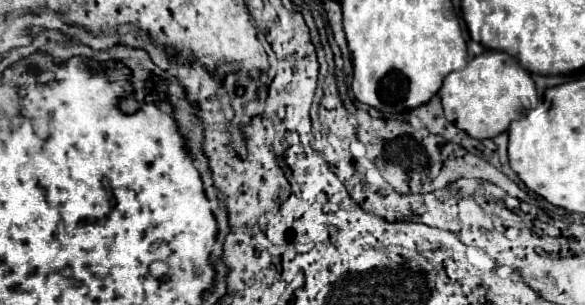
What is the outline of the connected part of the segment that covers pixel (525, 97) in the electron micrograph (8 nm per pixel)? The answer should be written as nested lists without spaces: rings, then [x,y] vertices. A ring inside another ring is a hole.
[[[484,51],[474,57],[462,71],[454,71],[444,79],[438,95],[442,99],[444,117],[474,139],[490,139],[504,133],[514,119],[524,117],[538,105],[530,73],[504,51]]]

